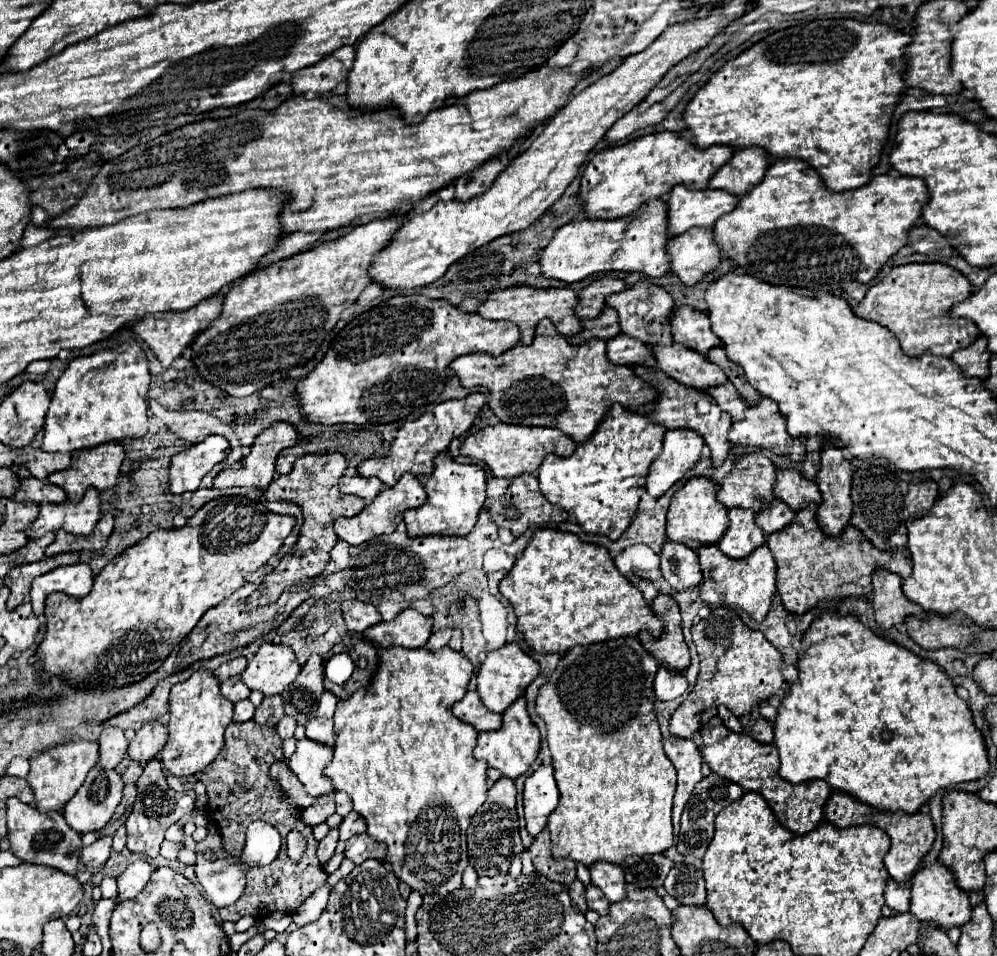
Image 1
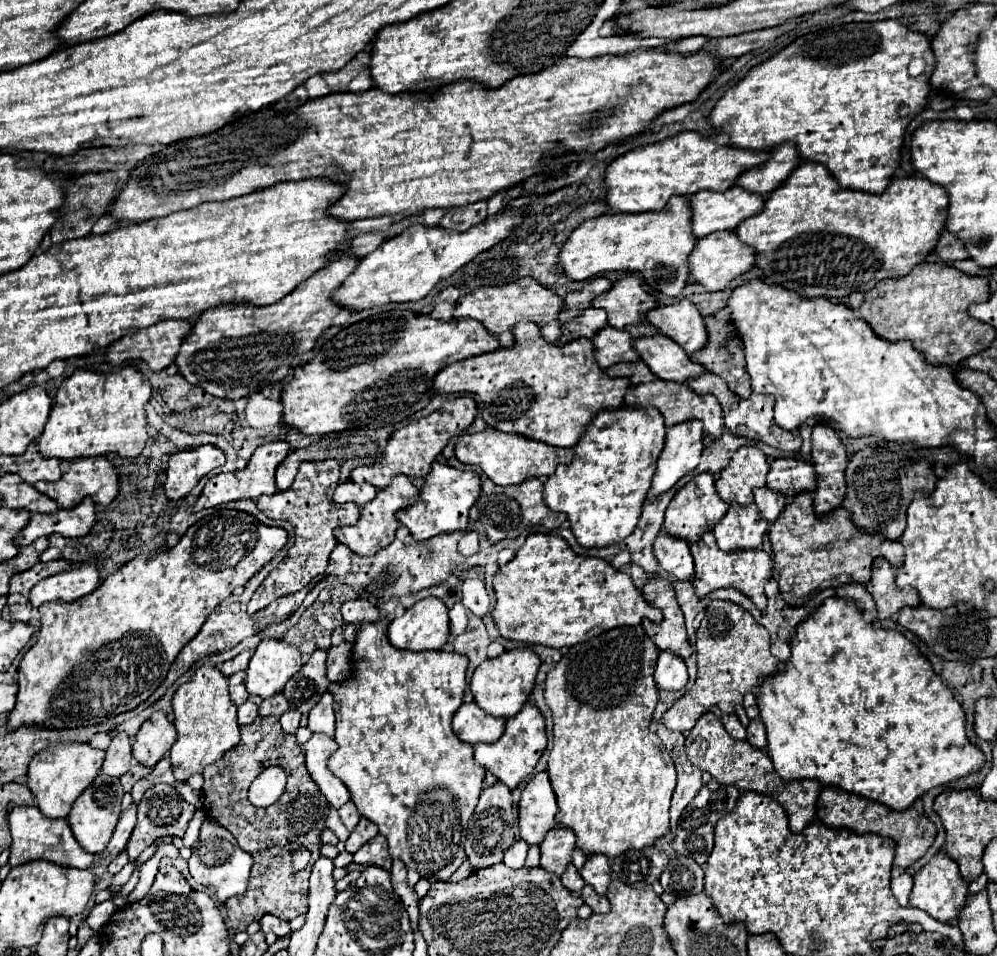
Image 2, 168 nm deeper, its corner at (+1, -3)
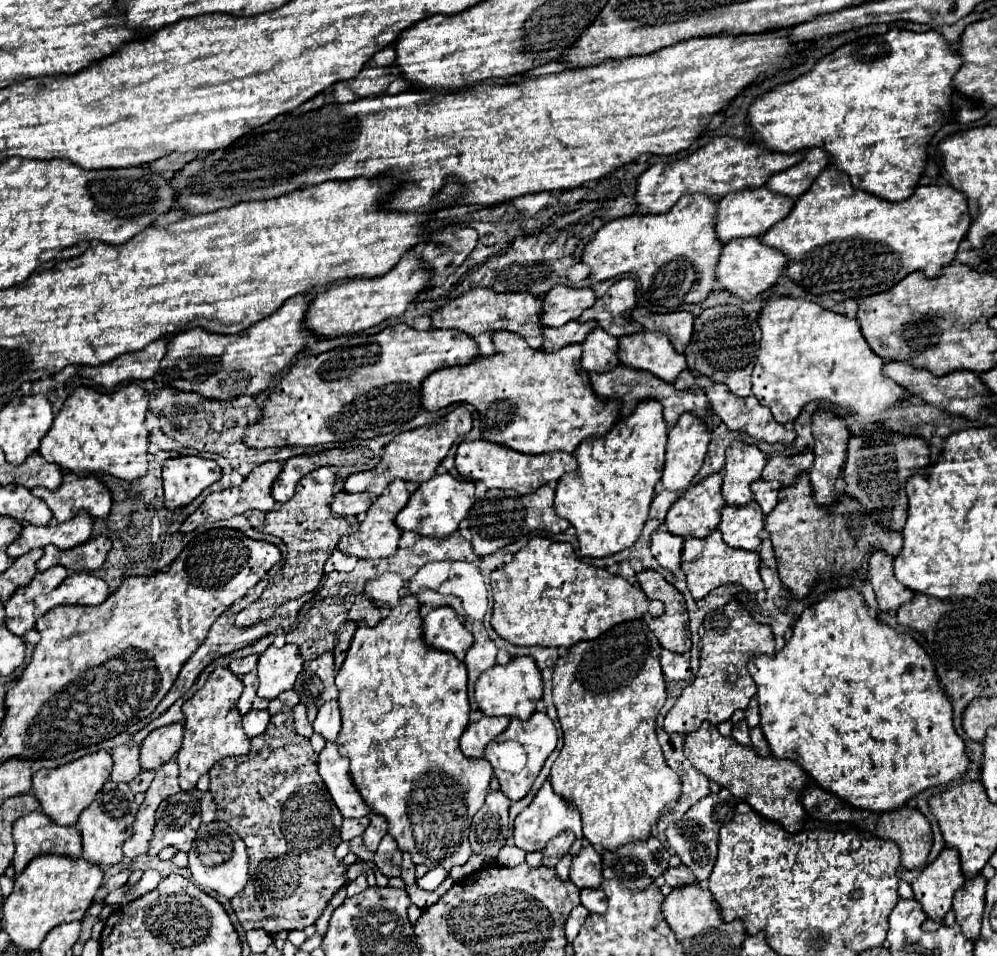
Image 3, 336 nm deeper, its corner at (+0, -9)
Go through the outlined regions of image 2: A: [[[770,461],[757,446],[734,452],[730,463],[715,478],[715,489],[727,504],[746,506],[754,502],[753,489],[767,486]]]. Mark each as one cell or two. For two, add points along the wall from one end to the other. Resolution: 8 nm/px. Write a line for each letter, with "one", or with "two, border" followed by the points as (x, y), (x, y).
A: one

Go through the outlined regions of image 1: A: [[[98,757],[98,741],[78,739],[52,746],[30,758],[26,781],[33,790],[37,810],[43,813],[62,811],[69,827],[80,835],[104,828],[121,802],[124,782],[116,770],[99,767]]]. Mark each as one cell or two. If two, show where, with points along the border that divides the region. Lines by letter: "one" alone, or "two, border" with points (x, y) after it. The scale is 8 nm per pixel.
A: two, border (97, 765), (86, 774), (84, 781), (64, 804), (62, 810)

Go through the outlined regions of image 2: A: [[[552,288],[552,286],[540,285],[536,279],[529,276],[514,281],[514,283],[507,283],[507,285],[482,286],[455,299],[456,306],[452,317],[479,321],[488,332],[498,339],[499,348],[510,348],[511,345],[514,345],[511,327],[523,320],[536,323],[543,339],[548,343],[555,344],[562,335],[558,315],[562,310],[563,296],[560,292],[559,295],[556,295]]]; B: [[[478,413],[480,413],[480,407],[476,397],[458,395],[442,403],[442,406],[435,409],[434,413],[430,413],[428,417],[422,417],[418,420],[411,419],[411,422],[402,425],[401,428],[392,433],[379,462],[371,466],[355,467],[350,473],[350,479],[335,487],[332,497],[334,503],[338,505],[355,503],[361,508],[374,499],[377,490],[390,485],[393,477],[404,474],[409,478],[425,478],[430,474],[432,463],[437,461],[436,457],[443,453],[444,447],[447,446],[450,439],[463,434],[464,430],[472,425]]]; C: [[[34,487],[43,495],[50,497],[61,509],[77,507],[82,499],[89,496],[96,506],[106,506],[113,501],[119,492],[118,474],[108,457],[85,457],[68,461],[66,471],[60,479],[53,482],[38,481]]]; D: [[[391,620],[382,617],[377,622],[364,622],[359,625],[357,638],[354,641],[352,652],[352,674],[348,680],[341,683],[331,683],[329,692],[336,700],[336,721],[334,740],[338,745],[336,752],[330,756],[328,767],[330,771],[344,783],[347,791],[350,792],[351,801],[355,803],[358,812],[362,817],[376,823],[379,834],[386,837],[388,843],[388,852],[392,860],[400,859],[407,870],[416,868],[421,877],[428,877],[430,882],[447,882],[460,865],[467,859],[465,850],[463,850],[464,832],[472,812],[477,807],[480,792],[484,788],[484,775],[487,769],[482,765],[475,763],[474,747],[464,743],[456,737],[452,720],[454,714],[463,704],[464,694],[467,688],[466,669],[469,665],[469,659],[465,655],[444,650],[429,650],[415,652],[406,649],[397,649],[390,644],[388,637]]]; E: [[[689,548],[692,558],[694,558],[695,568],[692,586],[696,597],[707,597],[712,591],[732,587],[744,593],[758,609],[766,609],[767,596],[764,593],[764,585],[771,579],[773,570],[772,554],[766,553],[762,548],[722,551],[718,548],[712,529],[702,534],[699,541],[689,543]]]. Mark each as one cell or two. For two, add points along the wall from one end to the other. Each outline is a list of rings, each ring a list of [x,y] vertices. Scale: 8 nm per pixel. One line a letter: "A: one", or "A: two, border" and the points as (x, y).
A: one
B: two, border (349, 480), (359, 483), (369, 482), (377, 489)
C: one
D: one
E: one

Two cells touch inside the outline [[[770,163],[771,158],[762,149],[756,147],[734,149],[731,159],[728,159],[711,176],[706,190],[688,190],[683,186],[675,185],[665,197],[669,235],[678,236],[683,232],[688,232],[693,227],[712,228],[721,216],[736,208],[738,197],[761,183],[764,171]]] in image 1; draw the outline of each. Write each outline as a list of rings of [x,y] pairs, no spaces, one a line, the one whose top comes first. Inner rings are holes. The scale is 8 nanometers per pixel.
[[[734,149],[731,159],[711,176],[708,188],[724,190],[741,197],[761,183],[770,163],[771,158],[762,149]]]
[[[675,185],[665,201],[668,233],[678,236],[693,227],[712,228],[721,216],[736,208],[738,197],[724,190],[688,190]]]

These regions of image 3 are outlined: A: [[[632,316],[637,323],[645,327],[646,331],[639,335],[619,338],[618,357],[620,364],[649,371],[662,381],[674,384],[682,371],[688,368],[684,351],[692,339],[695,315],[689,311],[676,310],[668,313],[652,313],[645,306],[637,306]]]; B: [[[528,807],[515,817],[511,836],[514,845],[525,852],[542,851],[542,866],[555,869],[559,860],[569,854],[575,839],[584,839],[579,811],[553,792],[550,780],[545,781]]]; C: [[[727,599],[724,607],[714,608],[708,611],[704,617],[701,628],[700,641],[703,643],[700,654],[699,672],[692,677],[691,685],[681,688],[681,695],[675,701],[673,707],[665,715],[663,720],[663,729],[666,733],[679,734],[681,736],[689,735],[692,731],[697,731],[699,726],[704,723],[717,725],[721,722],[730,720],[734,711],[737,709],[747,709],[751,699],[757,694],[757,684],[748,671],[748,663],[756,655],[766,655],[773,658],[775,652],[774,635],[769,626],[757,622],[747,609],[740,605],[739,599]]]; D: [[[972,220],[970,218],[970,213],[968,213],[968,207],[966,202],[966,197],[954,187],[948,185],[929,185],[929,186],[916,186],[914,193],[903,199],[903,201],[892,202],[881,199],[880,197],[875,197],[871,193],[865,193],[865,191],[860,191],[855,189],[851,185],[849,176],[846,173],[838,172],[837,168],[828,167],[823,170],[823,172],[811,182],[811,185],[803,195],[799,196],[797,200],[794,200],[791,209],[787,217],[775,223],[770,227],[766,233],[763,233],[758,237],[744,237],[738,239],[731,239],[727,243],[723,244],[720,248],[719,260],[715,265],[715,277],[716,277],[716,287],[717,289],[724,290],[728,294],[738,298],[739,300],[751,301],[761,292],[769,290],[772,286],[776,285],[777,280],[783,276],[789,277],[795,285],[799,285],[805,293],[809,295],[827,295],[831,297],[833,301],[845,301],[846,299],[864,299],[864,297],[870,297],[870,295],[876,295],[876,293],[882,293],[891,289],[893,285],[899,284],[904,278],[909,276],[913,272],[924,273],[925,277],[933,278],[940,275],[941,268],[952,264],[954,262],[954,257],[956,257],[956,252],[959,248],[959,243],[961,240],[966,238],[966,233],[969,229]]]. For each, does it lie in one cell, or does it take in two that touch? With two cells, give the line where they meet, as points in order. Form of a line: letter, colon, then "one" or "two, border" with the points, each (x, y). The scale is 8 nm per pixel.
A: two, border (646, 330), (662, 332), (668, 338), (670, 344), (683, 354)
B: two, border (576, 838), (570, 831), (561, 832), (541, 850)
C: one
D: two, border (757, 238), (764, 244), (776, 248), (786, 258), (787, 264), (782, 269), (782, 274)

